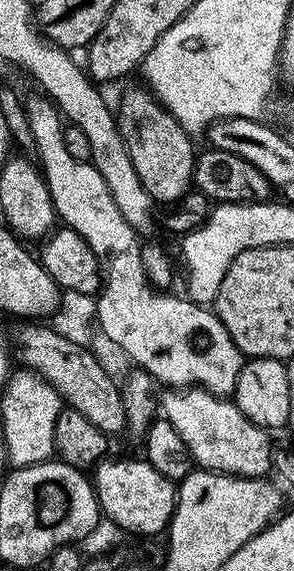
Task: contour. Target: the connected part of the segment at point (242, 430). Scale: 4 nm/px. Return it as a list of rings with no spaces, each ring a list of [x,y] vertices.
[[[171,390],[168,396],[161,400],[161,412],[169,423],[180,435],[181,442],[187,447],[188,454],[192,461],[200,469],[208,472],[220,472],[223,476],[249,476],[252,478],[263,478],[268,475],[267,471],[272,471],[273,456],[271,460],[271,440],[268,429],[258,428],[234,402],[210,394],[196,394],[191,390]]]

